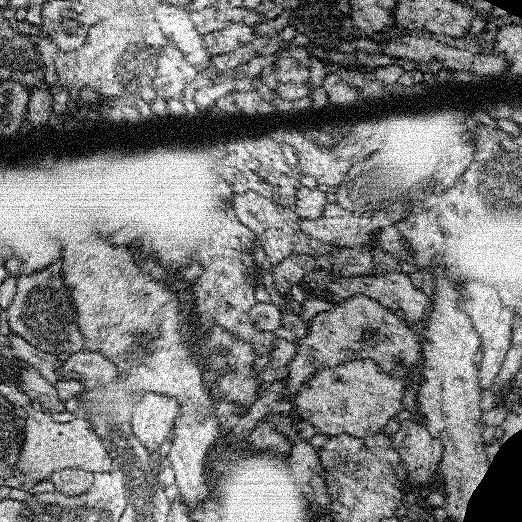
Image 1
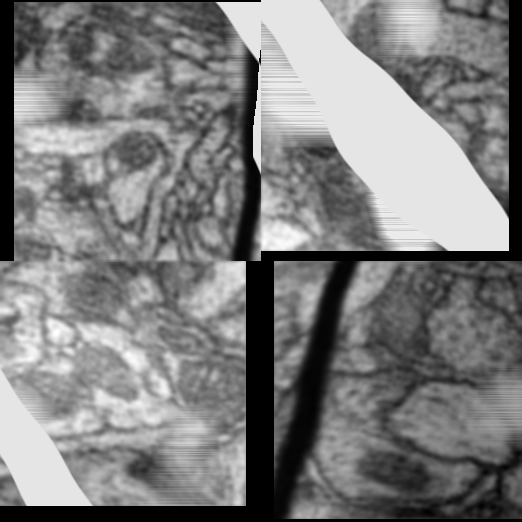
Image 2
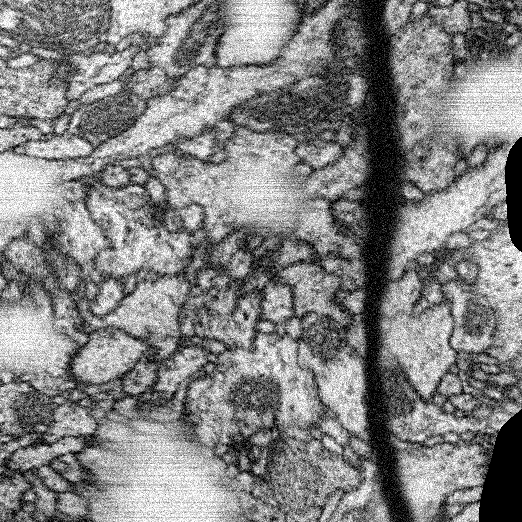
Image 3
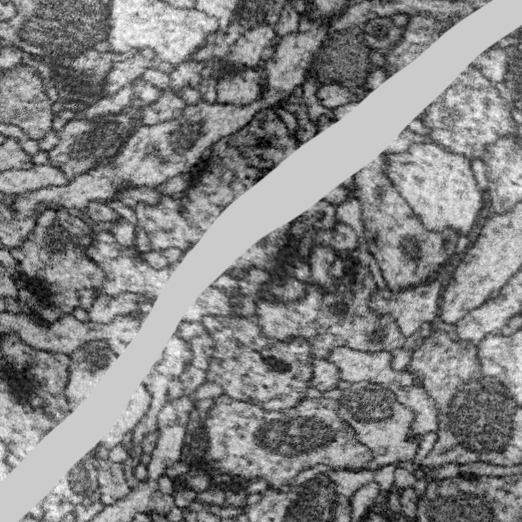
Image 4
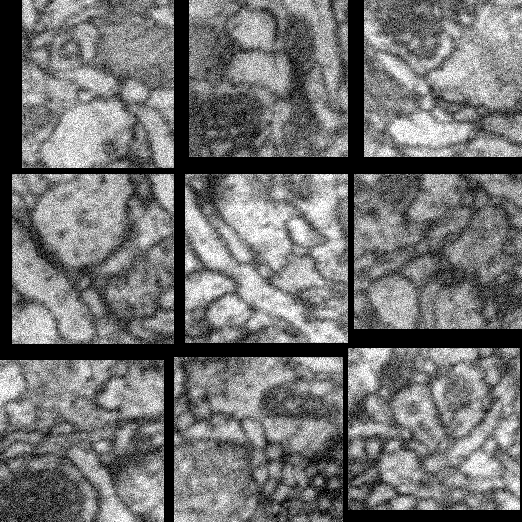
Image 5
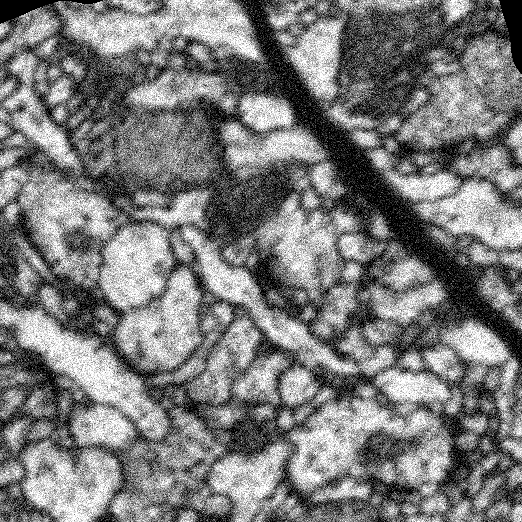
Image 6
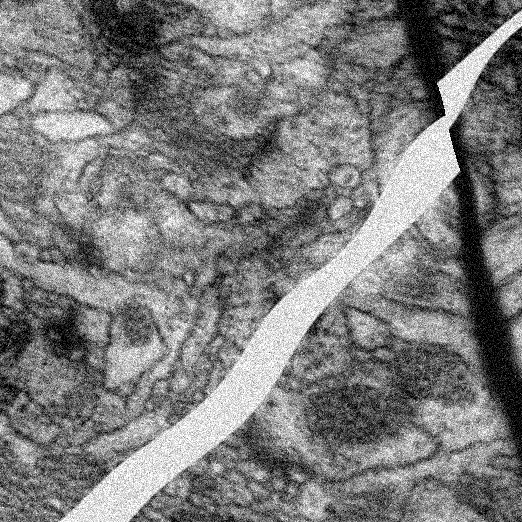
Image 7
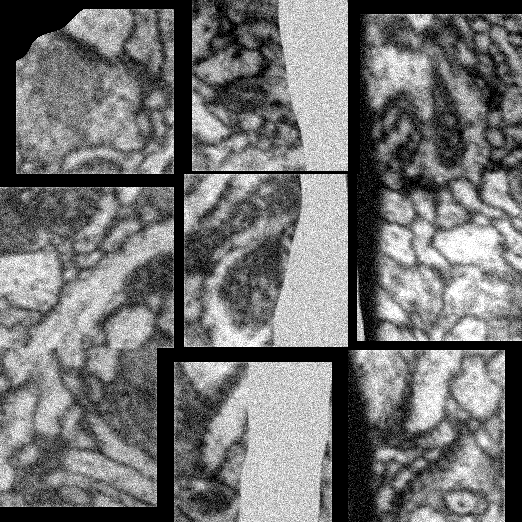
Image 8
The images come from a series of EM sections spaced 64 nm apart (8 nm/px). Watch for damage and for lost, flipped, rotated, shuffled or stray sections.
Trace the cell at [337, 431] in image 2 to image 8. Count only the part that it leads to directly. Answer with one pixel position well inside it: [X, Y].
[371, 379]

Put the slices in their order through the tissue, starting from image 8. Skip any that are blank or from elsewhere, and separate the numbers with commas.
8, 5, 6, 3, 1, 4, 7, 2

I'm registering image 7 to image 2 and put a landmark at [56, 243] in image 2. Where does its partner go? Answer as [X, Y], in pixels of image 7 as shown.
[28, 386]

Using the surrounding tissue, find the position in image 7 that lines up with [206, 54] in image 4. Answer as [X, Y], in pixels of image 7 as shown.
[255, 28]

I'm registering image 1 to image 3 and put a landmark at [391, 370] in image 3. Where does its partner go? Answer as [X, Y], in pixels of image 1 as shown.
[504, 201]

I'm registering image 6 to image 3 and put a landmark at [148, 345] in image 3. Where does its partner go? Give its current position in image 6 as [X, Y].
[444, 345]

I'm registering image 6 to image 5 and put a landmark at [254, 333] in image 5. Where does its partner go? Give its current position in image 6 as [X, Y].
[331, 403]

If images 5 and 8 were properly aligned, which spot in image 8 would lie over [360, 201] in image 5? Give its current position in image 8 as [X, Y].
[279, 118]

